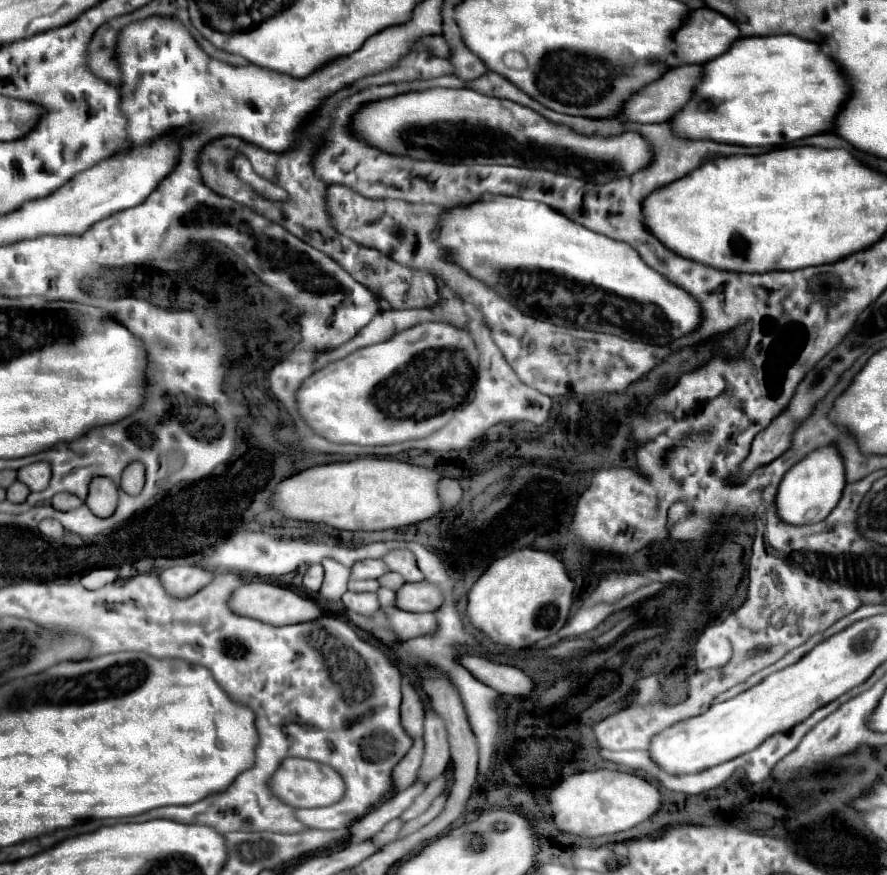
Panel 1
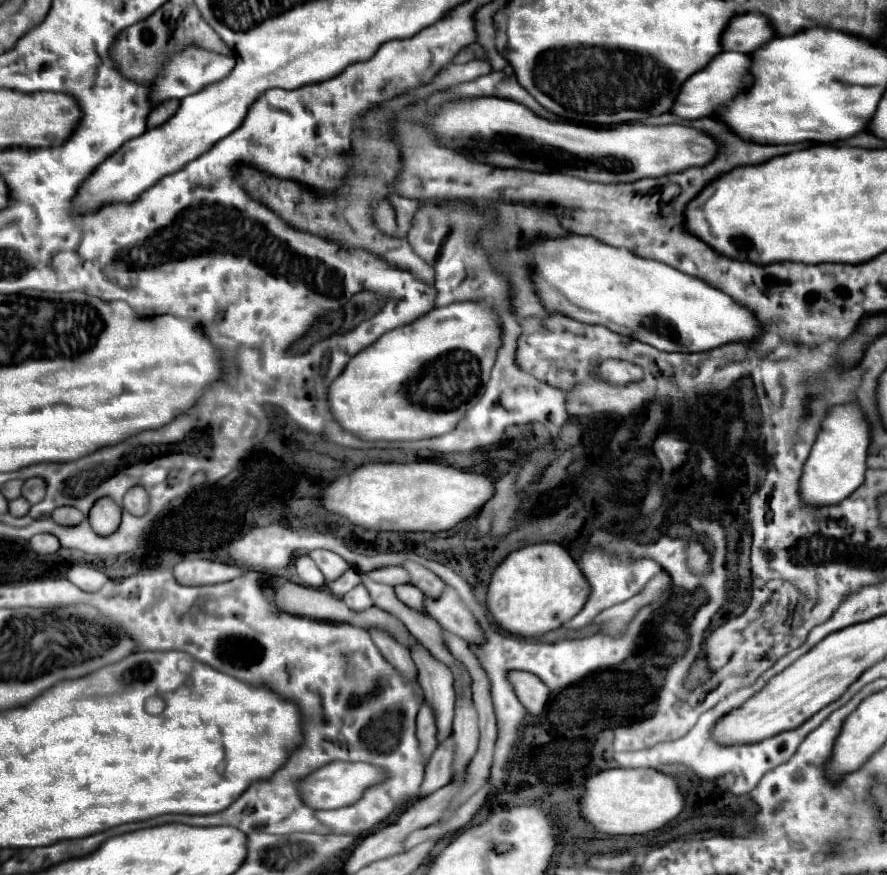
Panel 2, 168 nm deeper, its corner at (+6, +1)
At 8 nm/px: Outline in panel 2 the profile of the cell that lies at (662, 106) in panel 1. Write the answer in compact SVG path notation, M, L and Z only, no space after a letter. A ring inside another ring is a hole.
M720 52L718 56L714 56L702 70L698 70L696 74L692 74L682 86L680 92L672 104L672 114L684 120L696 120L696 118L704 118L704 116L712 116L714 110L720 104L726 104L728 100L732 100L738 92L742 92L750 82L750 56L748 54L738 54L738 52Z

